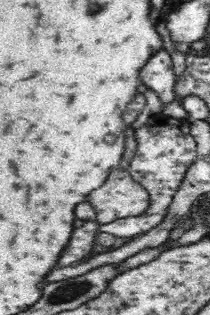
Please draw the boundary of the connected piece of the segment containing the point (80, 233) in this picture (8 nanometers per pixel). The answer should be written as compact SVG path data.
M96 219L94 221L74 221L74 231L68 247L64 249L60 257L60 265L70 265L74 262L80 262L84 257L90 255L90 250L96 243L96 236L99 233L101 223Z

